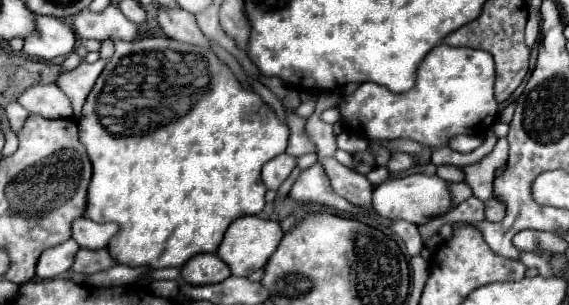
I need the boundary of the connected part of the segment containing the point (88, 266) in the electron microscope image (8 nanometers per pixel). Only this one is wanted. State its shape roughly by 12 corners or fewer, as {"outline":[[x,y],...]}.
{"outline":[[80,249],[72,269],[92,275],[116,265],[108,249]]}

